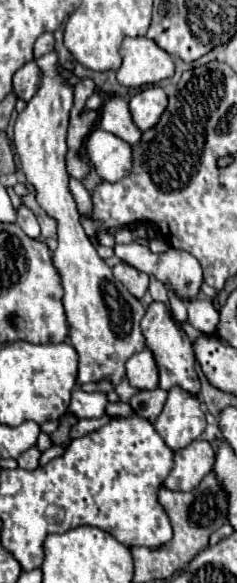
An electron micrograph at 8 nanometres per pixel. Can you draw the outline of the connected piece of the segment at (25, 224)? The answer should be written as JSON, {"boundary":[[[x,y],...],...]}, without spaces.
{"boundary":[[[22,203],[22,205],[18,207],[16,215],[18,215],[16,223],[24,229],[24,233],[30,235],[30,237],[34,237],[34,239],[38,239],[38,237],[40,237],[40,227],[38,227],[38,221],[36,221],[32,209],[28,209],[26,203]]]}

